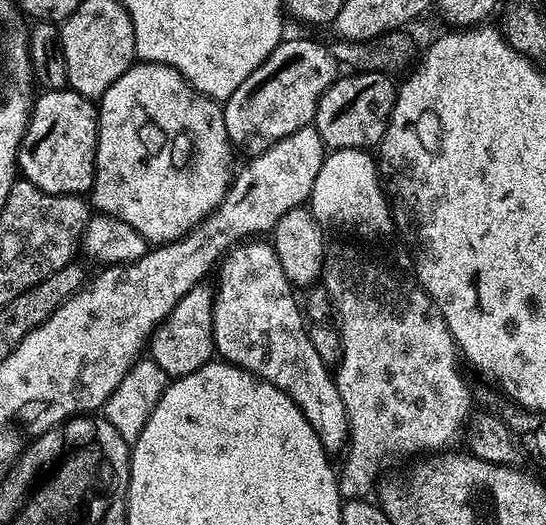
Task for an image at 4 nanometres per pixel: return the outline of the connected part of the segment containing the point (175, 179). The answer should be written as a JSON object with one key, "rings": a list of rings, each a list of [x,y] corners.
{"rings":[[[138,61],[130,66],[107,92],[99,99],[99,109],[97,111],[97,171],[93,174],[93,188],[91,191],[92,205],[97,208],[107,208],[108,213],[115,214],[122,218],[135,232],[139,232],[149,244],[164,244],[166,242],[176,242],[178,238],[189,233],[196,228],[206,216],[217,208],[223,200],[223,196],[229,191],[231,181],[231,170],[229,165],[233,162],[234,147],[231,145],[225,127],[225,112],[222,103],[215,98],[209,98],[206,94],[190,86],[189,81],[180,74],[178,70],[171,66],[165,66],[162,62]]]}

